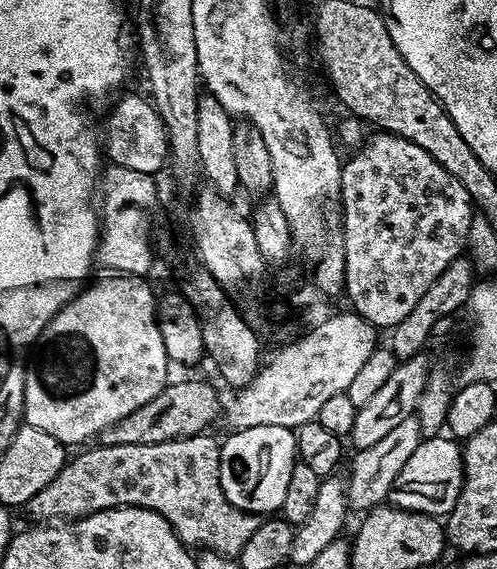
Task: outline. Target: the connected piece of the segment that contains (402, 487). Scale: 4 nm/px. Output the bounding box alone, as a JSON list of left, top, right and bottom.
[388,435,463,517]

